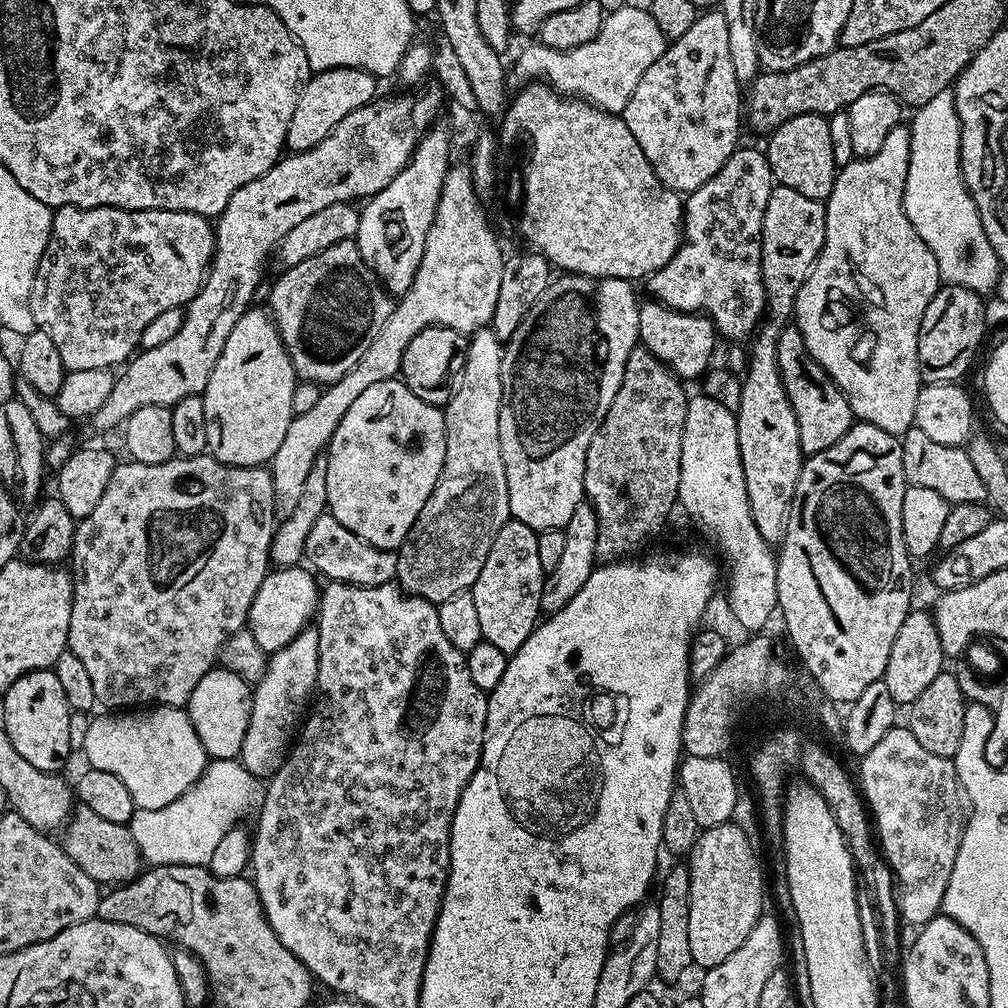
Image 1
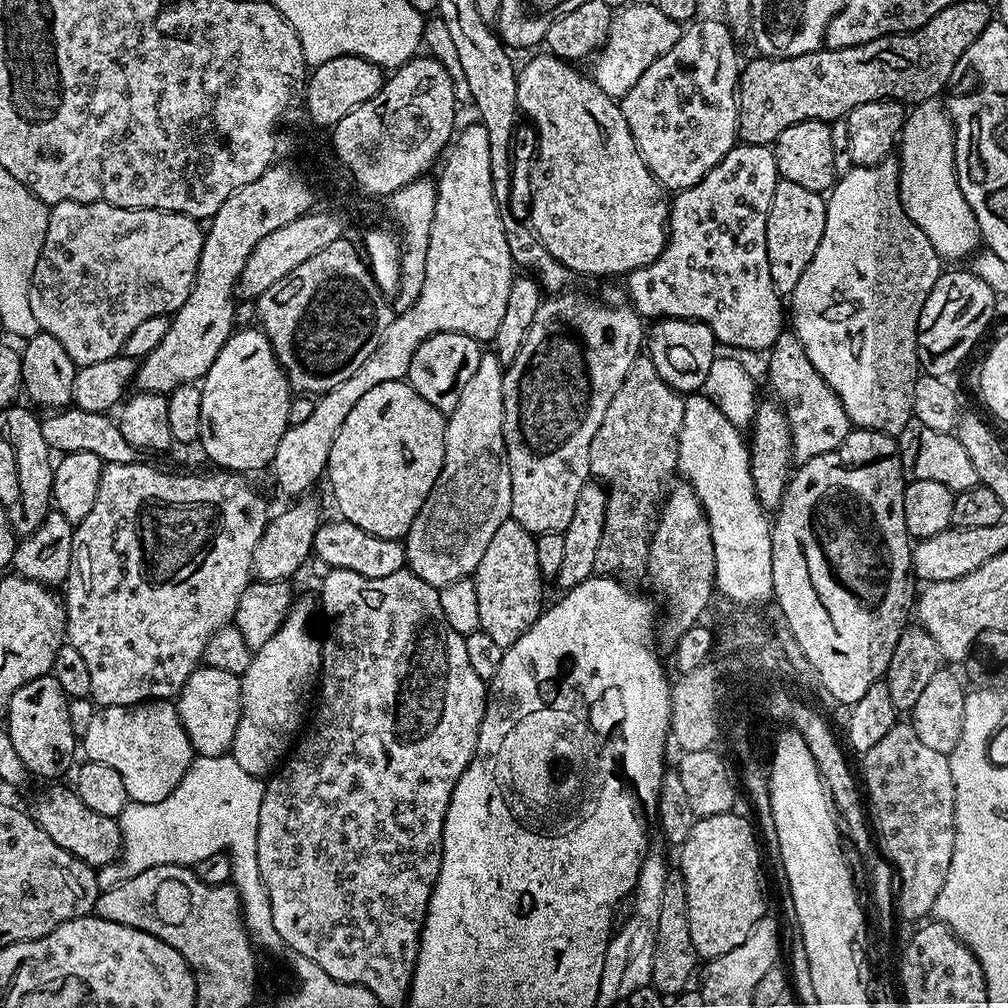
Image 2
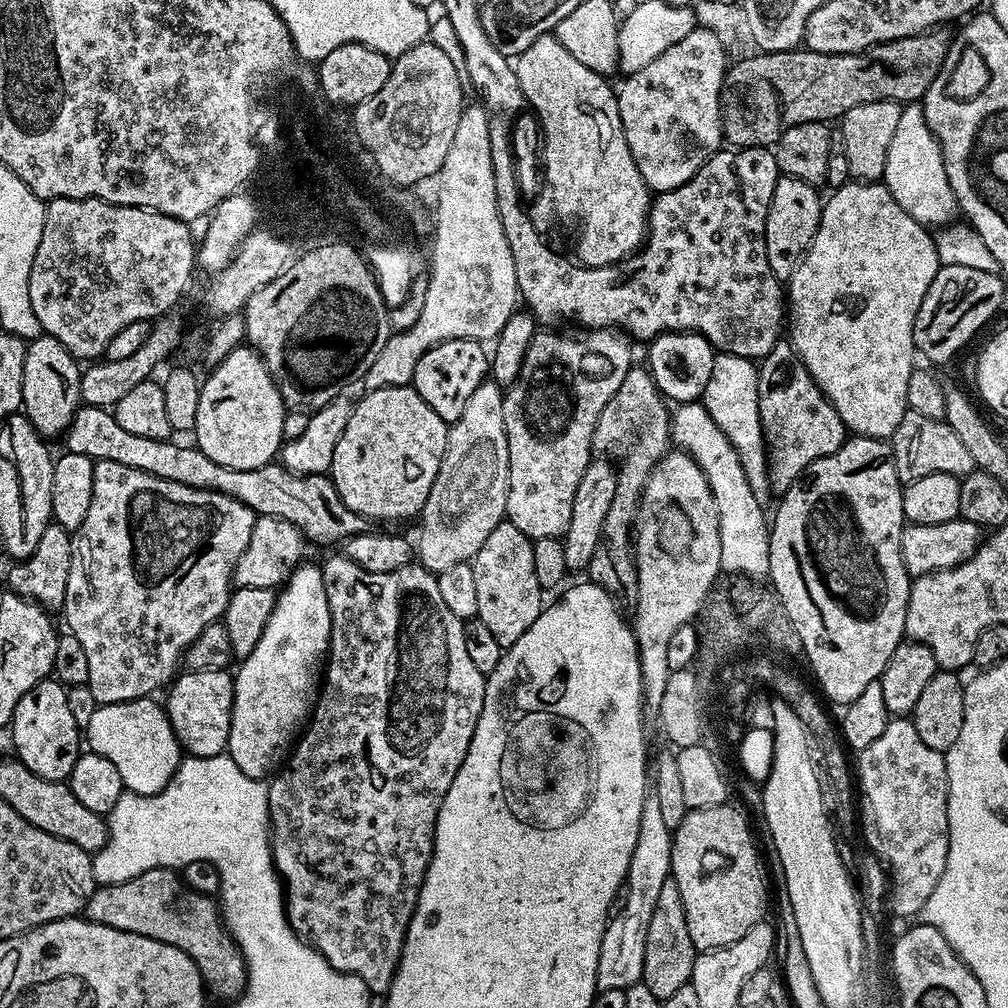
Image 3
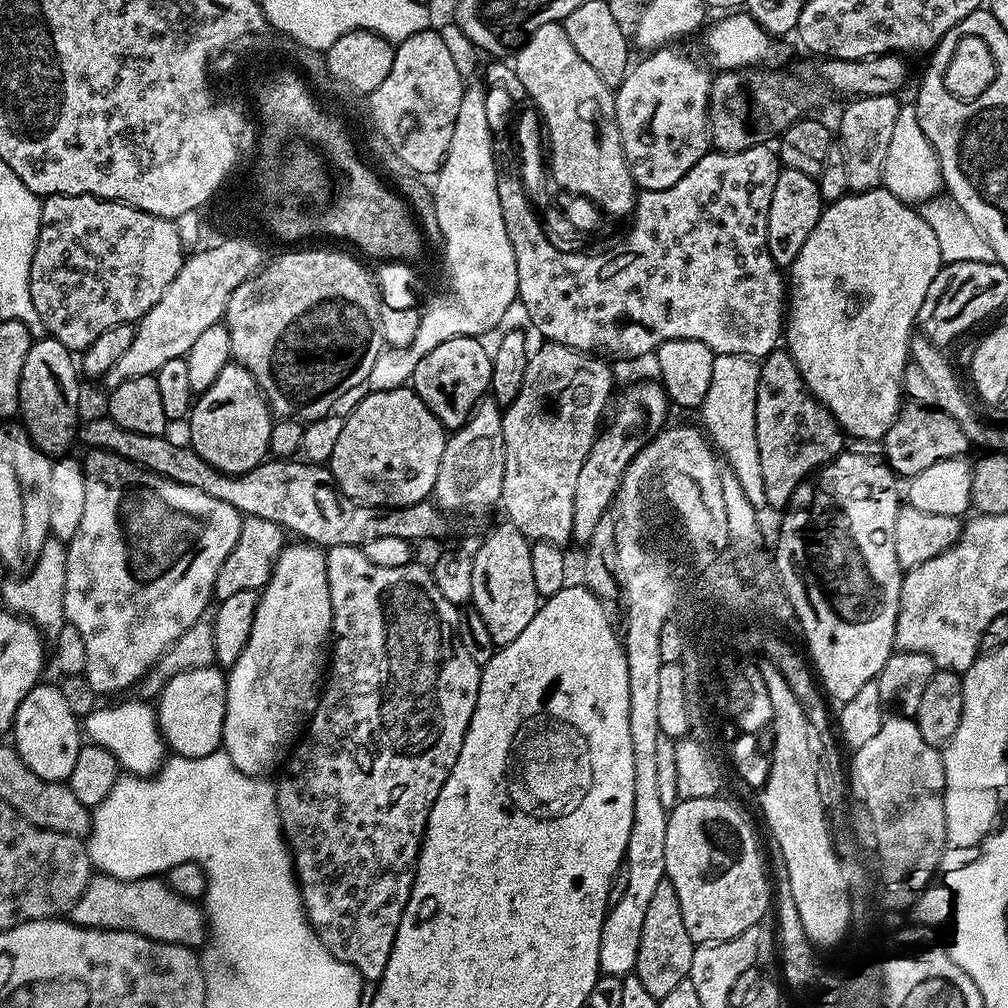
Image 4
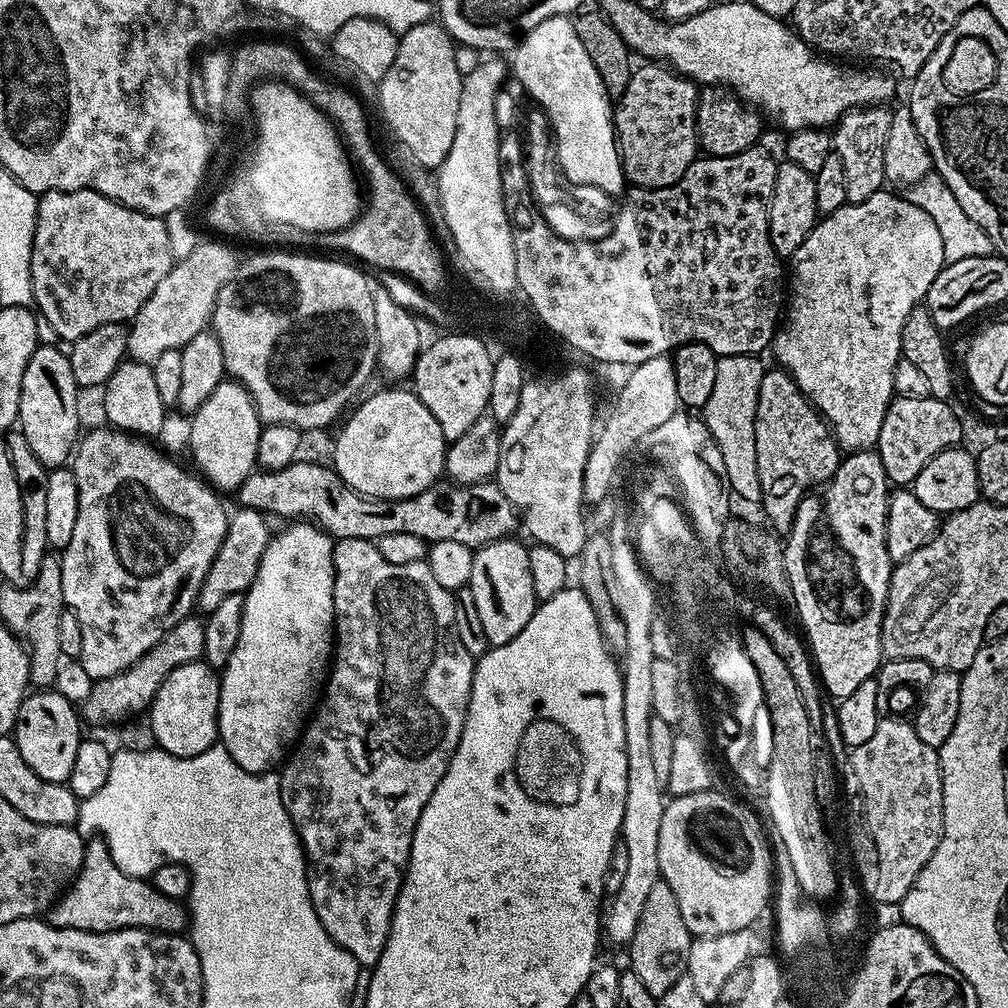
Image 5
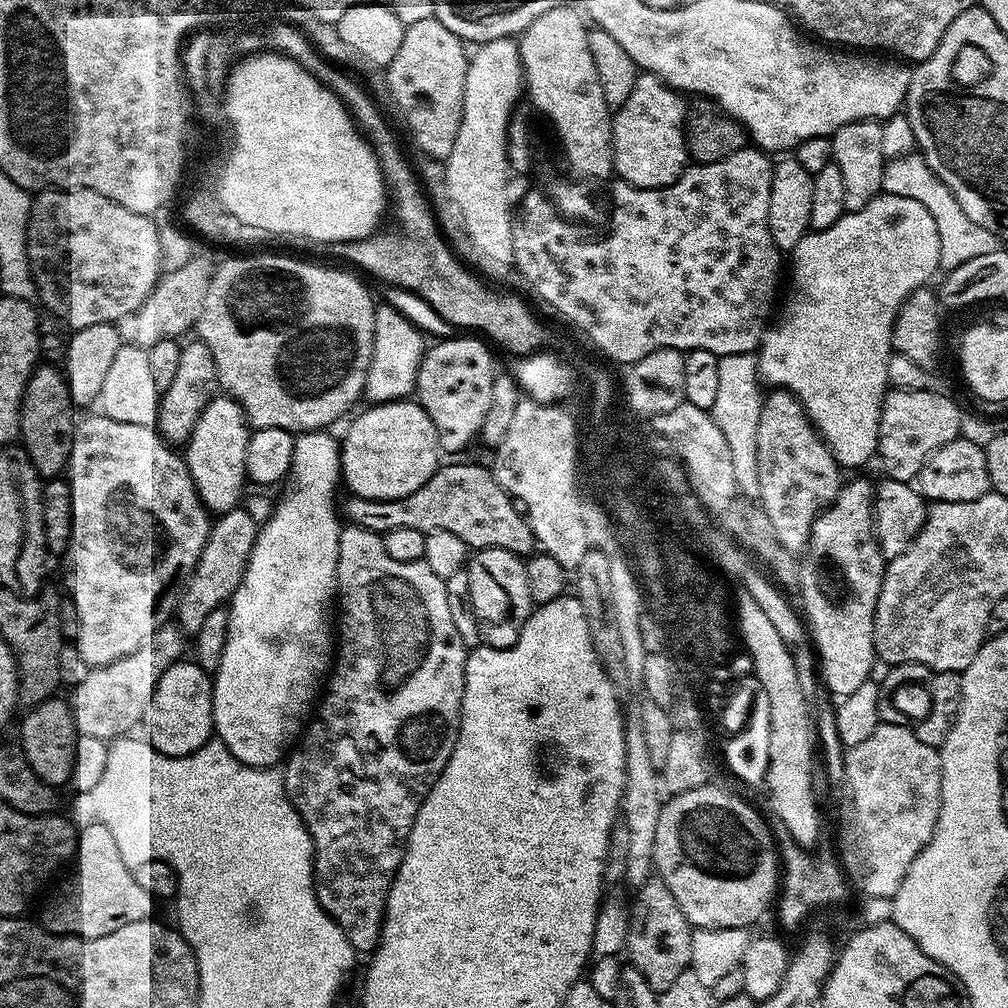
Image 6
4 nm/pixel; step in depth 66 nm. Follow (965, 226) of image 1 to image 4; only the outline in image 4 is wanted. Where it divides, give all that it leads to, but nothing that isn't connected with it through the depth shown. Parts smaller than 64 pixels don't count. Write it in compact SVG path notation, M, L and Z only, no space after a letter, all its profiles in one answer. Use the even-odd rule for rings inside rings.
M902 106L898 110L898 119L894 121L894 131L890 137L890 146L886 150L883 187L904 203L919 206L925 200L935 200L944 188L944 179L940 173L938 154L930 146L930 138L922 134L918 126L918 114L915 107Z

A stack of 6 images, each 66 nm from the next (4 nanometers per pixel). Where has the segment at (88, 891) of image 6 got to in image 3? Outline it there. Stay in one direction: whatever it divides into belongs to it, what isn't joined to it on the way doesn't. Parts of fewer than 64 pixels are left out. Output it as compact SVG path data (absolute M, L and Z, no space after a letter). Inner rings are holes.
M155 868L146 870L126 882L97 887L89 898L83 915L95 924L110 926L114 930L126 930L130 934L142 934L146 938L154 938L158 942L166 942L166 946L182 950L182 954L186 954L198 966L205 989L211 995L213 992L220 1000L237 1000L248 987L248 968L244 965L244 955L240 952L240 947L233 942L228 929L224 927L224 917L220 915L217 901L211 896L203 896L190 890L190 886L184 884L183 875L179 871Z

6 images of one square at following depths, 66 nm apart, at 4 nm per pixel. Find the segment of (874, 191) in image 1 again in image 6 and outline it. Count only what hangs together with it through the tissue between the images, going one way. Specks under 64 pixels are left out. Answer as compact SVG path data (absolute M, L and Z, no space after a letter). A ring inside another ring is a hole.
M881 194L862 210L845 211L834 226L809 231L798 246L791 248L790 256L792 285L784 305L783 300L779 305L781 316L771 321L760 339L756 370L765 385L793 392L802 402L841 469L860 468L877 455L880 407L884 393L889 391L886 362L893 354L891 332L895 318L911 292L925 287L928 279L941 271L938 226L934 226L934 218L930 218L930 210L922 202Z

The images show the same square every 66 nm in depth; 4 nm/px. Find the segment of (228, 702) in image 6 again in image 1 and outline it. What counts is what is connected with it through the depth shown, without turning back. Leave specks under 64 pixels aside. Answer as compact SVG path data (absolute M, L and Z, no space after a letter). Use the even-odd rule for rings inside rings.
M309 626L303 628L286 647L269 655L264 676L252 689L250 726L246 726L246 738L242 738L238 757L250 774L271 778L280 769L313 699L317 678L318 634L315 627Z

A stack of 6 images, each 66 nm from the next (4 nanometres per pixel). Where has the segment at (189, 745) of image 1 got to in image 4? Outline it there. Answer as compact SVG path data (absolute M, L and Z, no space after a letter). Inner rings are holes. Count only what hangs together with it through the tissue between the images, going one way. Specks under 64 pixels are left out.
M147 699L124 700L109 708L98 706L89 716L83 717L82 732L91 743L102 746L114 754L121 769L133 776L155 776L156 771L166 759L164 736L156 721L156 709Z

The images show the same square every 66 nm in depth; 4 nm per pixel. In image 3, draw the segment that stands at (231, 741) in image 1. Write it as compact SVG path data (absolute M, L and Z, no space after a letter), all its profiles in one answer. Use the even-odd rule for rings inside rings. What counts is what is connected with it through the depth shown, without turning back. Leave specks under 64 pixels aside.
M184 670L171 681L167 692L166 711L181 749L188 756L221 755L227 749L230 738L230 718L234 702L233 673L228 670Z

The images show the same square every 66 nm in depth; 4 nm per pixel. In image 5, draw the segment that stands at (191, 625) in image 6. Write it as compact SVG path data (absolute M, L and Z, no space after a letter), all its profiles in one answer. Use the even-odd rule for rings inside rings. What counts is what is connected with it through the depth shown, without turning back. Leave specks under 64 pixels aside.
M237 507L228 517L226 538L214 558L210 562L210 570L202 582L200 592L196 595L196 608L207 614L215 610L222 601L230 598L230 594L243 594L254 582L258 574L258 566L262 554L266 554L266 546L270 539L270 530L264 521L265 513L253 508Z

